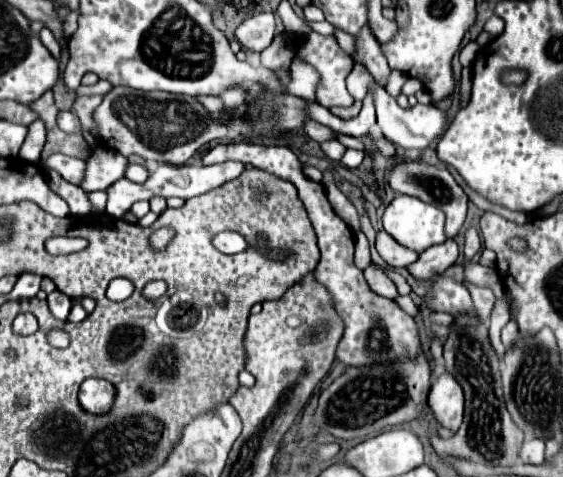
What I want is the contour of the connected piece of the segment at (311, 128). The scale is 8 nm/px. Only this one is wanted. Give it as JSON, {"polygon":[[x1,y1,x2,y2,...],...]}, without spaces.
{"polygon":[[307,119,307,121,305,121,303,129,305,129,305,133,307,133,313,141,317,141,317,143,321,143,321,141,327,141,327,139,335,137,335,133,333,133,331,129,327,129,327,127,319,125,317,121,311,121,311,119]]}

